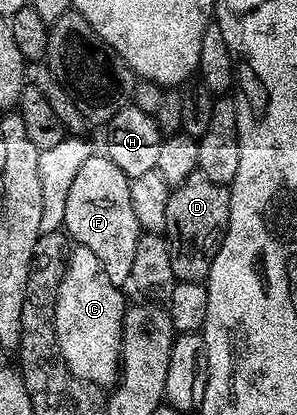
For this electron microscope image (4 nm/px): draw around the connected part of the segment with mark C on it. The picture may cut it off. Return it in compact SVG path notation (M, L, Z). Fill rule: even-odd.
M73 246L66 255L64 276L58 285L54 325L60 357L72 375L108 389L120 374L120 334L124 332L125 292L106 277L102 261L90 249Z

